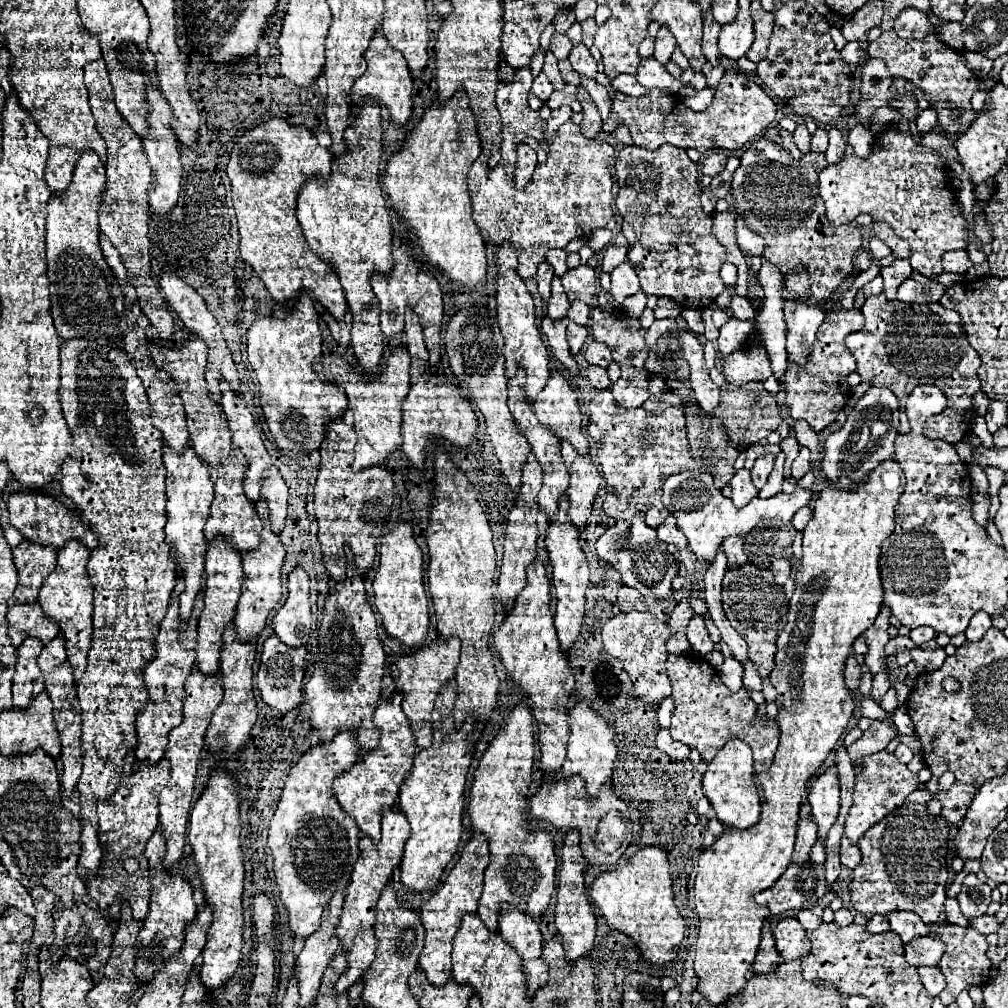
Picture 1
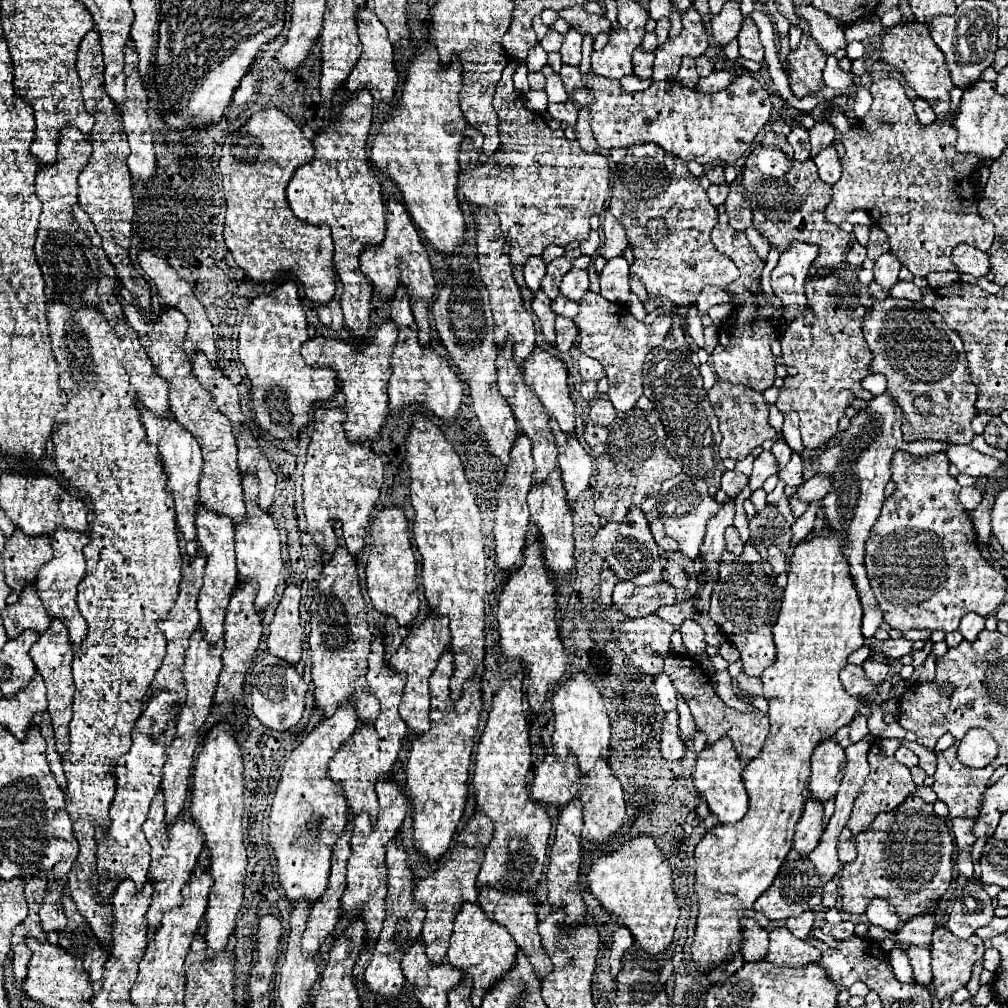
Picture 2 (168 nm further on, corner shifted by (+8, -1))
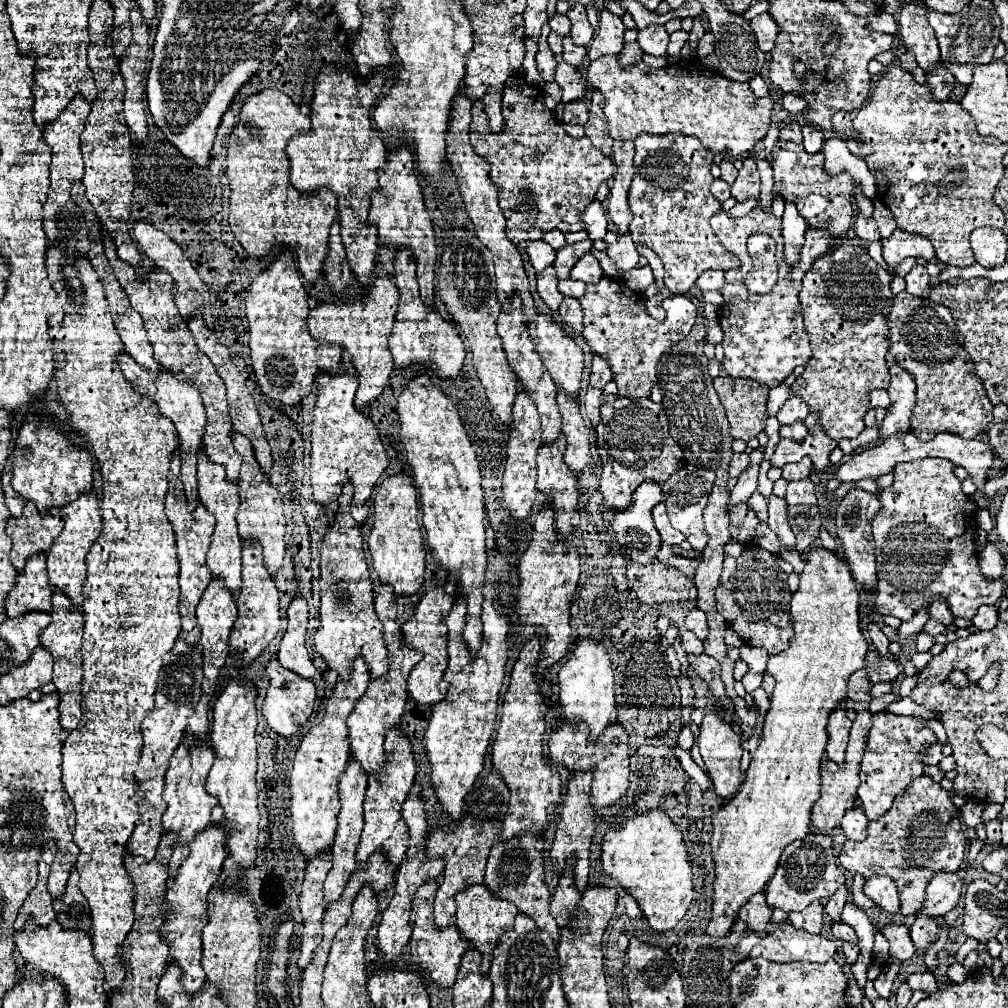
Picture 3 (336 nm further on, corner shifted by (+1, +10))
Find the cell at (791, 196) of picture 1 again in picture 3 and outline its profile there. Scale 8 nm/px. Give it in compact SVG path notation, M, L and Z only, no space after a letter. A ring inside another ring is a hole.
M778 140L774 146L774 192L780 194L784 200L790 200L798 206L800 214L804 214L808 226L822 226L828 222L830 234L836 234L836 238L846 238L846 232L852 224L852 192L854 192L854 180L850 174L842 172L836 176L830 176L824 170L824 154L808 154L800 144L794 142L782 142Z

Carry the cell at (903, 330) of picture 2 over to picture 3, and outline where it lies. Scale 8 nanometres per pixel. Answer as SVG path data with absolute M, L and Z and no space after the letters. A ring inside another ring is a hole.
M900 292L894 300L894 306L892 306L892 312L888 318L888 326L890 326L890 352L894 354L896 362L914 376L916 386L918 386L916 406L912 410L912 422L910 422L914 436L928 442L938 432L952 432L966 440L972 440L978 434L982 434L988 428L988 424L994 420L992 404L986 396L982 380L974 372L974 364L972 364L970 356L964 350L964 344L962 344L964 336L958 332L950 310L946 306L934 304L930 300L916 298L908 292Z

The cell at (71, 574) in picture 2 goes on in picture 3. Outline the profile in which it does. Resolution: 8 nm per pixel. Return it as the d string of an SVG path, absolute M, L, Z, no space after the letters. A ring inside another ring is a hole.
M94 488L90 492L80 494L78 500L70 502L68 506L62 508L62 516L64 516L64 530L60 532L60 536L54 540L54 544L48 550L48 576L54 588L60 588L66 596L72 598L74 606L80 608L82 606L82 584L86 578L86 554L90 550L90 546L94 544L94 540L98 538L98 534L102 532L102 518L98 514L98 498Z

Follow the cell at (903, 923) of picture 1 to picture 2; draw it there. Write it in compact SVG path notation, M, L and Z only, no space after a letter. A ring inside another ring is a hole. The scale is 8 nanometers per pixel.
M873 899L869 903L865 915L867 915L871 925L879 925L879 927L883 927L887 931L897 931L897 925L901 923L895 909L885 899Z

